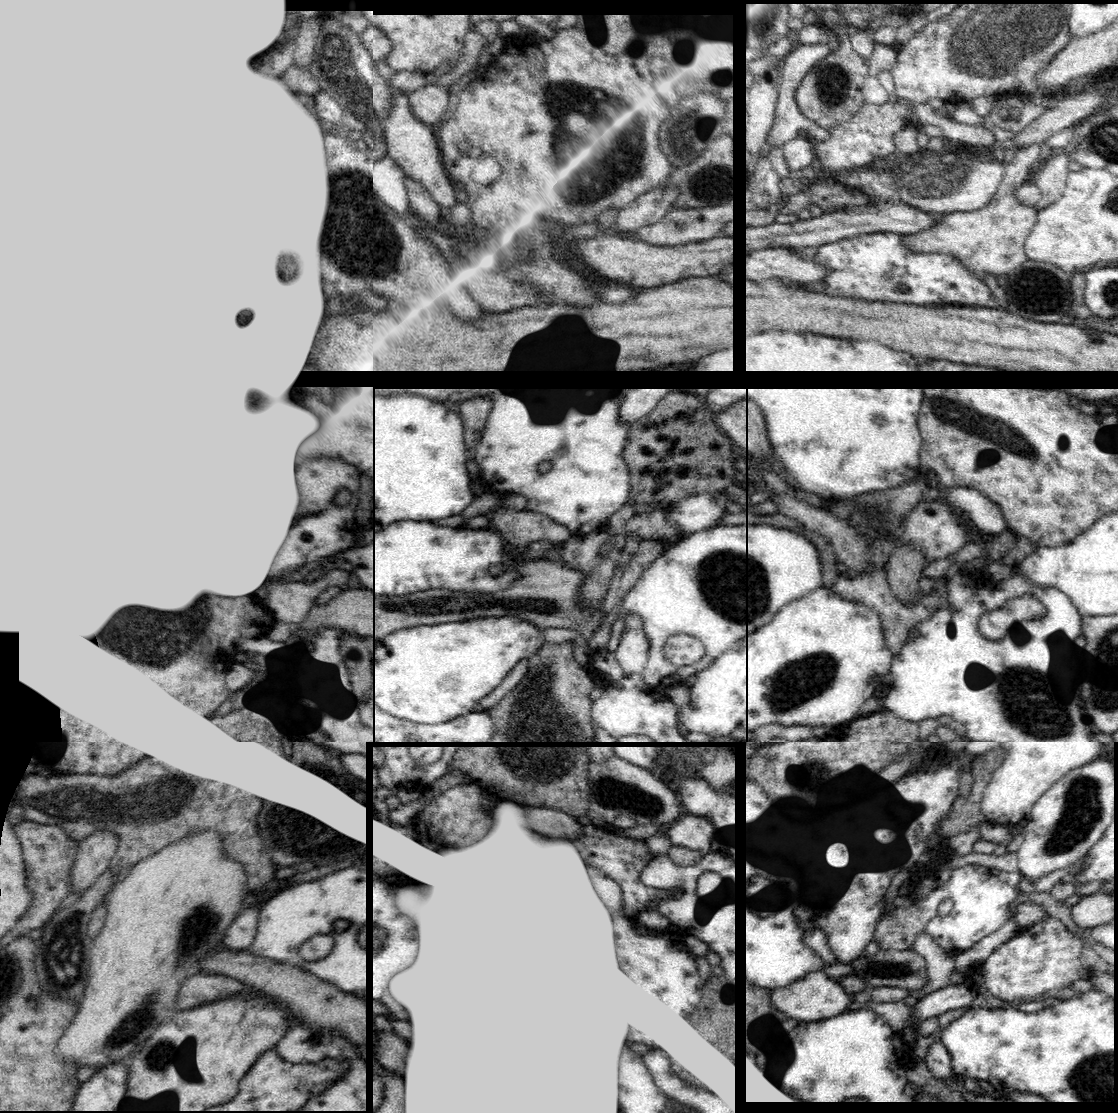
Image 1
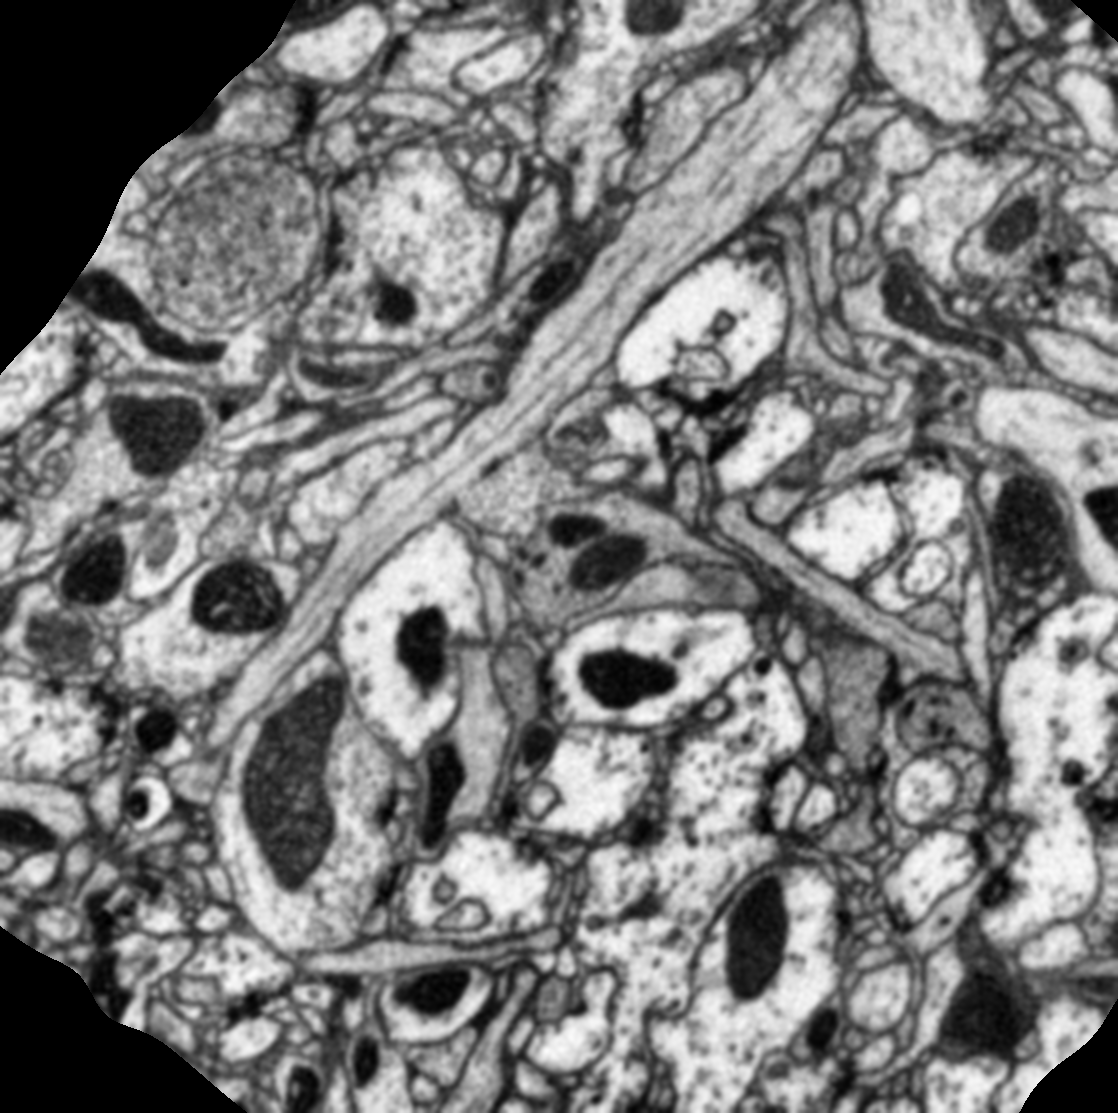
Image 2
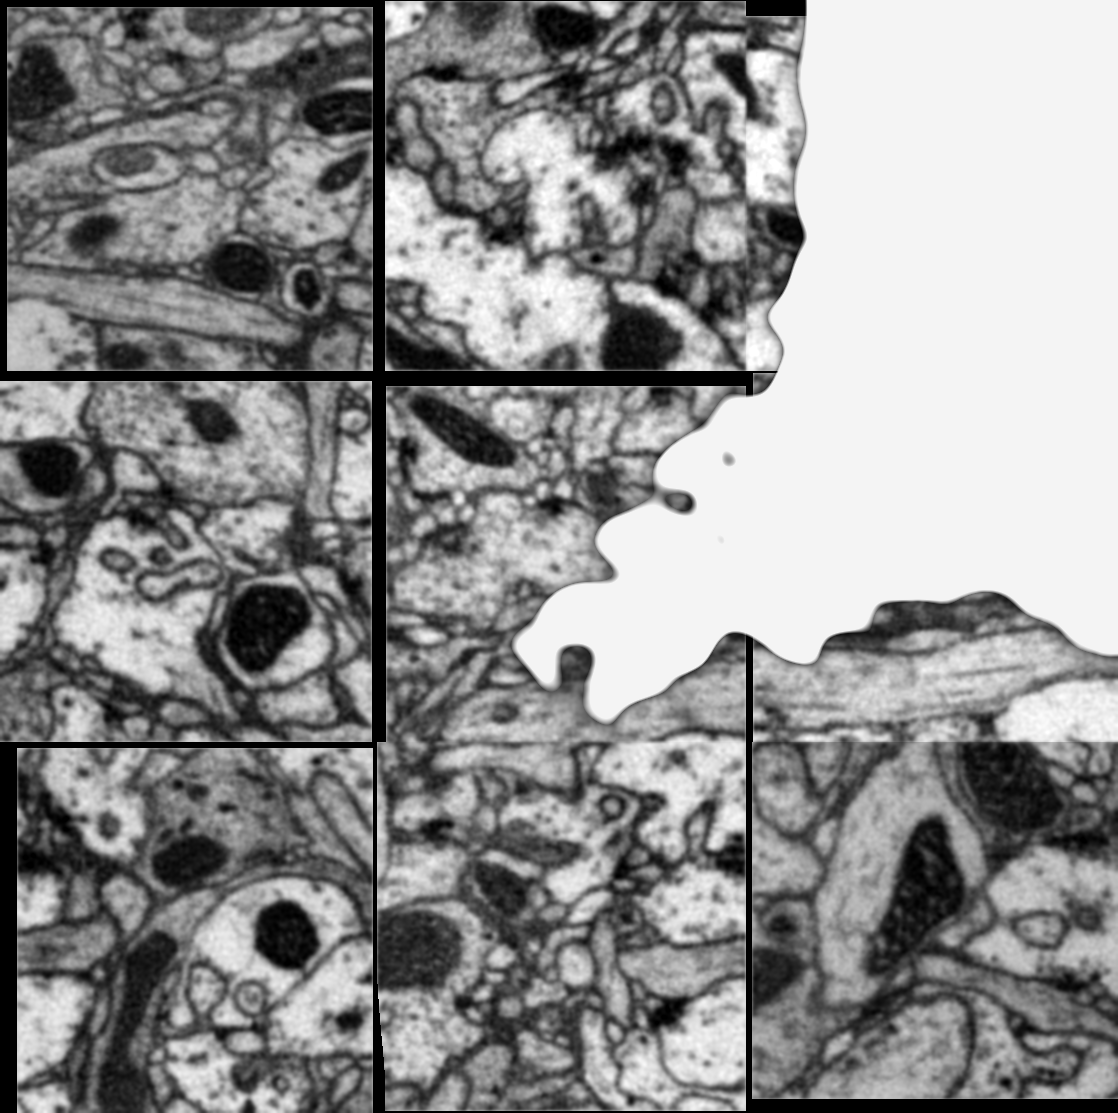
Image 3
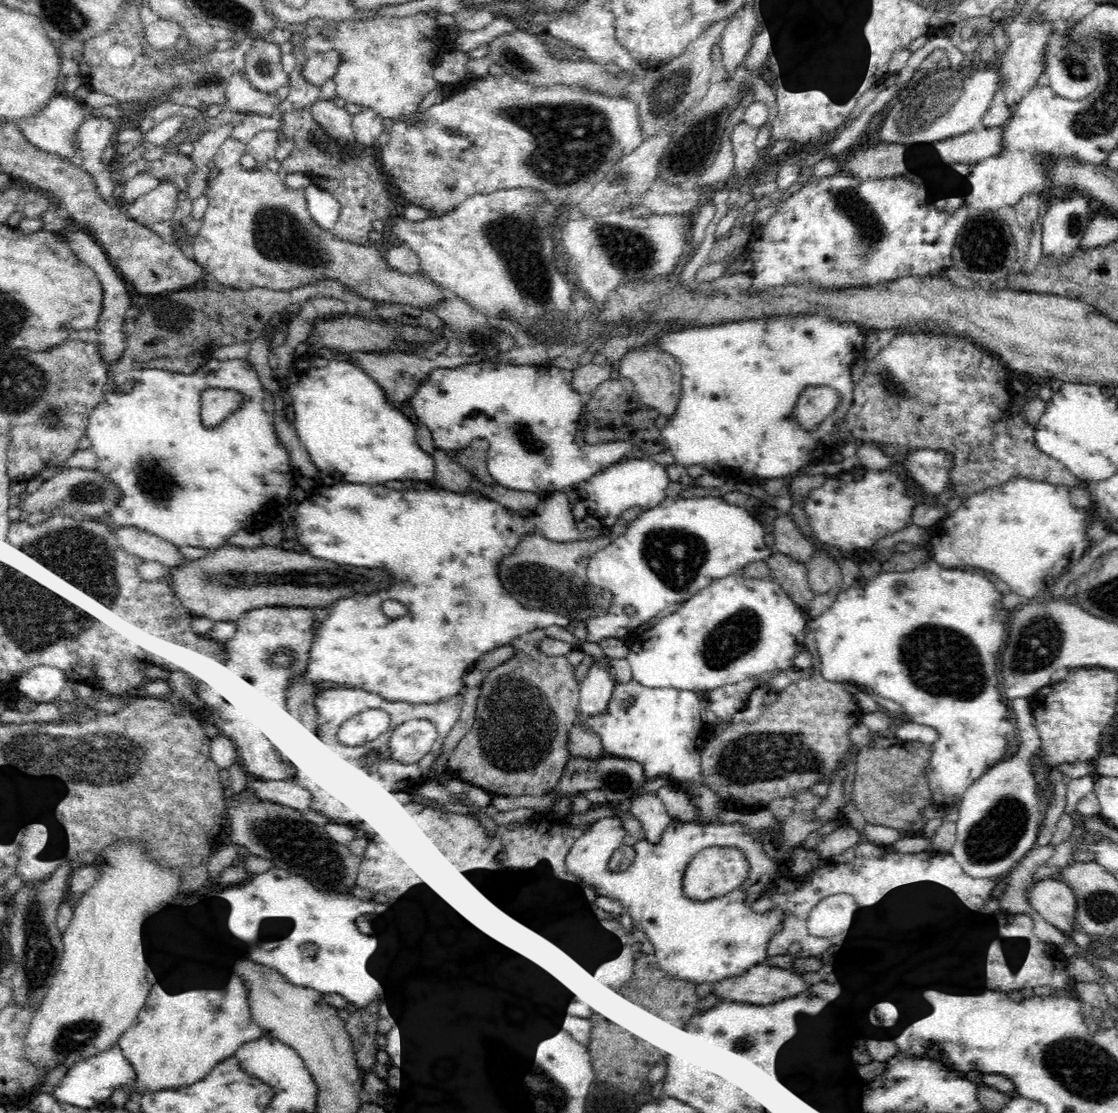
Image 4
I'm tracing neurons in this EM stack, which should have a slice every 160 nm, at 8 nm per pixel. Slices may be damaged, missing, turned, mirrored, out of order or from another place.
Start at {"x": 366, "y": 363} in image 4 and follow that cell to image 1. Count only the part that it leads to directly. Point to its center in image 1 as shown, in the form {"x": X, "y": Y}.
{"x": 475, "y": 412}

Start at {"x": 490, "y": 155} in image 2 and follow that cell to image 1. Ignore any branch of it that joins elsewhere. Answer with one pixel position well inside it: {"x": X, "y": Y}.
{"x": 428, "y": 104}

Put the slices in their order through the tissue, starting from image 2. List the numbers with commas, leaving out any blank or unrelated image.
2, 3, 1, 4

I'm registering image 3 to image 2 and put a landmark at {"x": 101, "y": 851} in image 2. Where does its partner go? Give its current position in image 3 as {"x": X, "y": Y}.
{"x": 364, "y": 310}

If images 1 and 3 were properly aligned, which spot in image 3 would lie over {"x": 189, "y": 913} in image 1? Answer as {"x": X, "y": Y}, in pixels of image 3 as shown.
{"x": 911, "y": 873}

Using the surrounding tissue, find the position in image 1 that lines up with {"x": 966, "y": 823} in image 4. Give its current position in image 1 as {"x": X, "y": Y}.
{"x": 1033, "y": 837}

